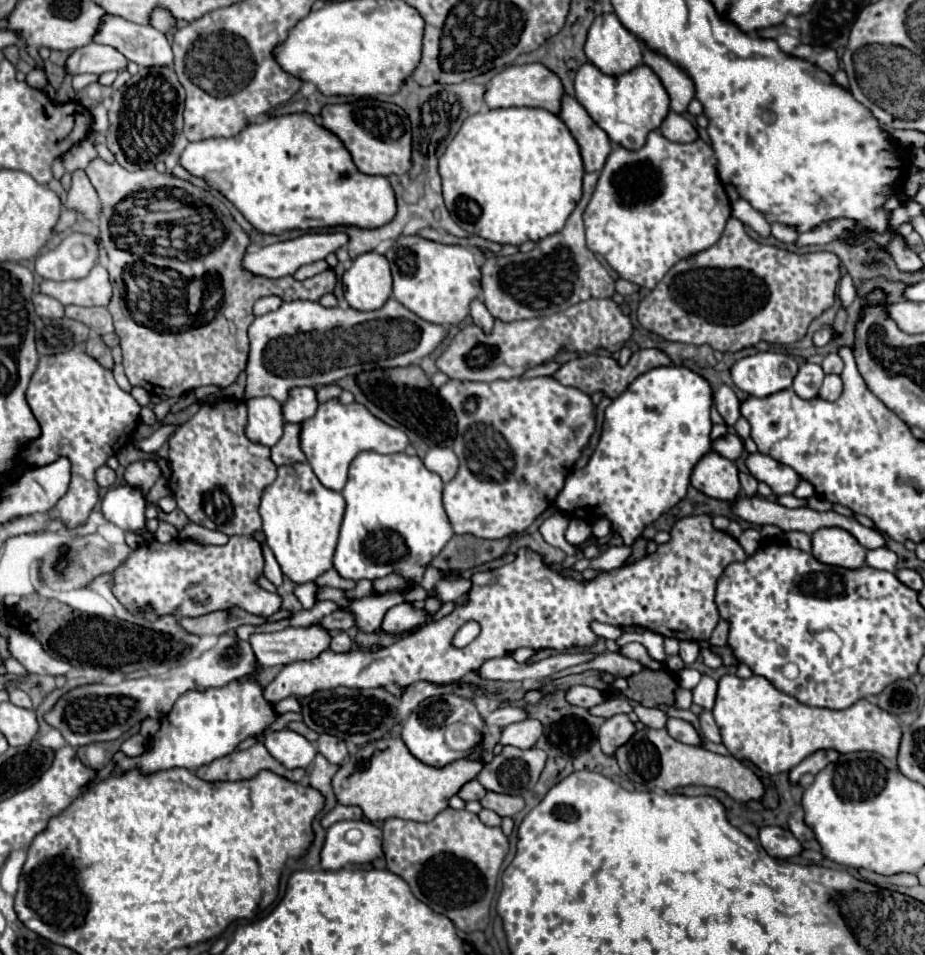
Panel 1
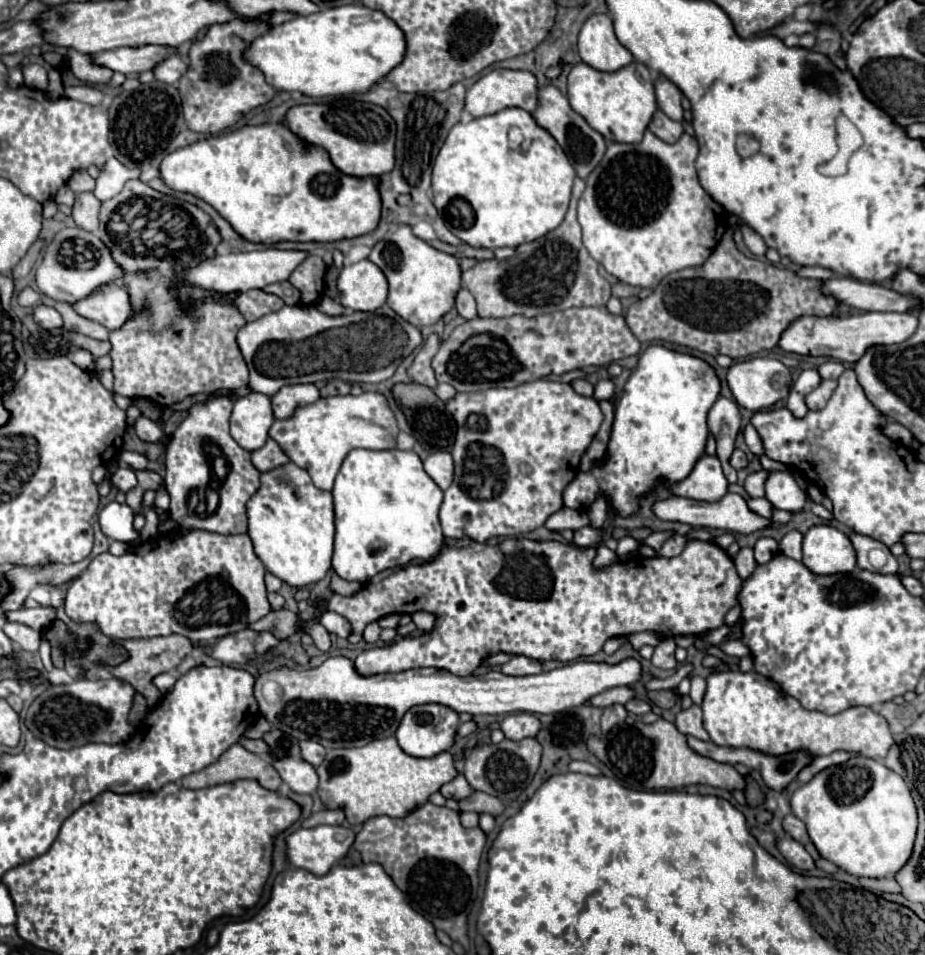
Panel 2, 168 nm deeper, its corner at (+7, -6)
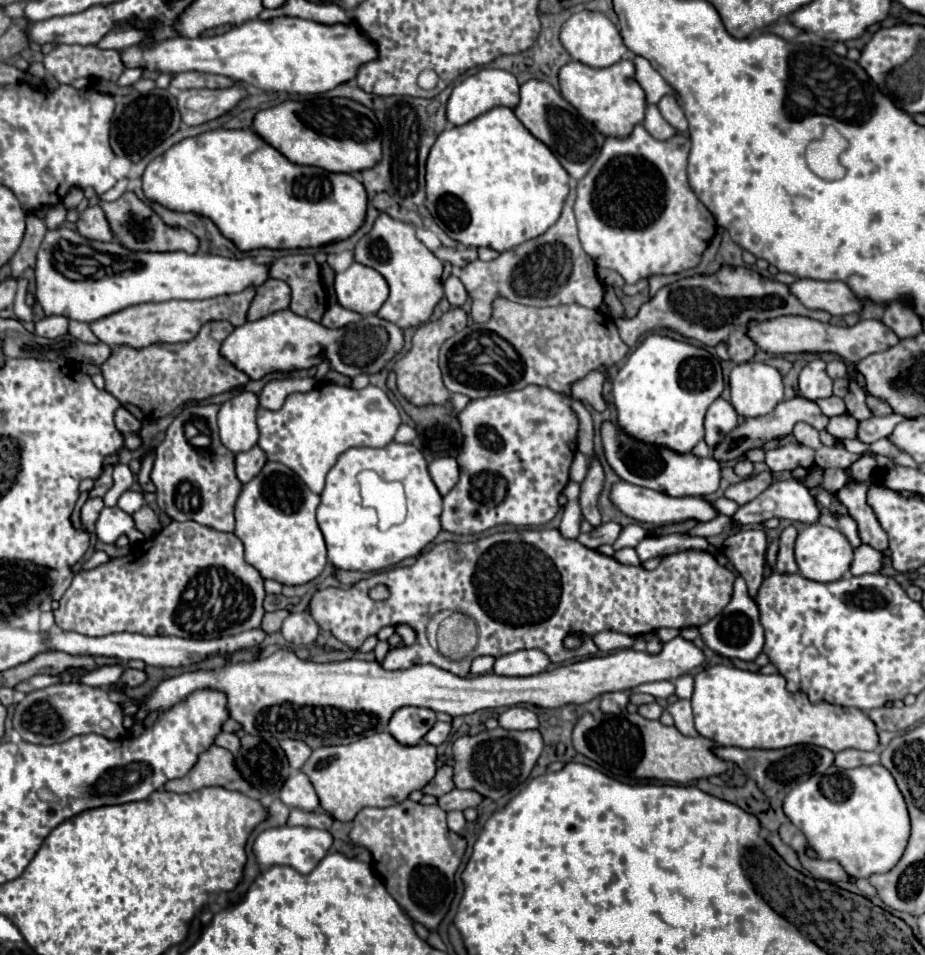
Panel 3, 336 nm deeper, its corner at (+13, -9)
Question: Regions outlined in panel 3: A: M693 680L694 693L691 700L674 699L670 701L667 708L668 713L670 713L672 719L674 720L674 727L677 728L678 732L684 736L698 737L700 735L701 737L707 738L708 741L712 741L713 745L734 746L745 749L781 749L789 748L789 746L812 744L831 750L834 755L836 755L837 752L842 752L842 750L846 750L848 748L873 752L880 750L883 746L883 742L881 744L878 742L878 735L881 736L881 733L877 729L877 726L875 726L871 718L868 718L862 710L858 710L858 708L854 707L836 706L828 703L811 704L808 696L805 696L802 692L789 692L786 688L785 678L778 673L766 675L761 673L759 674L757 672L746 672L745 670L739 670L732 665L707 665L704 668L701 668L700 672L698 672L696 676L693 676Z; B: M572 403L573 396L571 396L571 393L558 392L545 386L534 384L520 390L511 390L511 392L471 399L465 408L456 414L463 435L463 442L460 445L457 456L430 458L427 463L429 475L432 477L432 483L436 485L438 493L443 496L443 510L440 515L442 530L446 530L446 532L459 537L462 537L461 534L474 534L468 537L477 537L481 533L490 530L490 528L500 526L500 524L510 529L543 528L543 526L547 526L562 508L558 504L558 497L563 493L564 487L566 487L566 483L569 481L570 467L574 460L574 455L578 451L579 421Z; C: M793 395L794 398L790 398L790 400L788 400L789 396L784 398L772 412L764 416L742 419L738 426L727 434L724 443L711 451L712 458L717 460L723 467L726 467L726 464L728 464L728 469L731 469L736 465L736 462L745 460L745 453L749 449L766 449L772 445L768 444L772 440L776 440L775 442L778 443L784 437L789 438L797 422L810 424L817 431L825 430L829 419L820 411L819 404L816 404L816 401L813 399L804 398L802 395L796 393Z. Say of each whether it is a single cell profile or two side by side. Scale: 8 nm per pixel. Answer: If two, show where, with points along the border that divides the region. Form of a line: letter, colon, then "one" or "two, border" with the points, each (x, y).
A: two, border (691, 700), (694, 727), (699, 734)
B: two, border (455, 457), (454, 459), (458, 467), (458, 478), (443, 496)
C: one

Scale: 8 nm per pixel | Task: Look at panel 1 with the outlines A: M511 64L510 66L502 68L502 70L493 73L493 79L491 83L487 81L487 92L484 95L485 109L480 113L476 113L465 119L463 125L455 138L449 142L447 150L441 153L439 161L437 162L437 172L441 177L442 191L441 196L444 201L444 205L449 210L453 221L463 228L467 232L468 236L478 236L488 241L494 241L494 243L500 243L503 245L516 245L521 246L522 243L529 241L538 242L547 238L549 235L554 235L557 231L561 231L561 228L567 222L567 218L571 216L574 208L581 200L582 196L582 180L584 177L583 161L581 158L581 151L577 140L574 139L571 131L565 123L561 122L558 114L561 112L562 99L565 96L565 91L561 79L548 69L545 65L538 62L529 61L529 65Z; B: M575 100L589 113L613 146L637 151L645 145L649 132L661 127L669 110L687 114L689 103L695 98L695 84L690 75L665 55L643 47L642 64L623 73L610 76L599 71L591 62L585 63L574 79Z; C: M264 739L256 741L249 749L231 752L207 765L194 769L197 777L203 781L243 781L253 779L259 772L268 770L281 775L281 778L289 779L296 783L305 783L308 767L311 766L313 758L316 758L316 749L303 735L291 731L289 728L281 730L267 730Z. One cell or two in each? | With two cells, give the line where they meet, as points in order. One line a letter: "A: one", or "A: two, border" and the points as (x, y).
A: two, border (485, 107), (531, 106), (533, 108), (545, 108), (557, 115)
B: two, border (642, 64), (645, 64), (658, 77), (668, 95), (670, 109)
C: two, border (261, 742), (272, 756), (289, 769), (297, 767), (307, 768)

